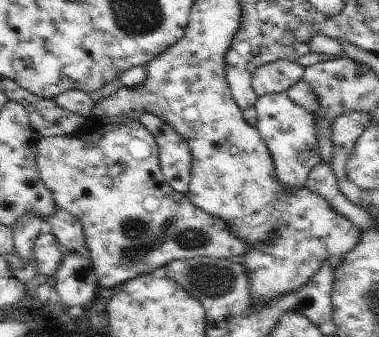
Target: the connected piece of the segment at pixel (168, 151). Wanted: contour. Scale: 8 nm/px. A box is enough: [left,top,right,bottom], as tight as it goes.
[139,113,192,195]

